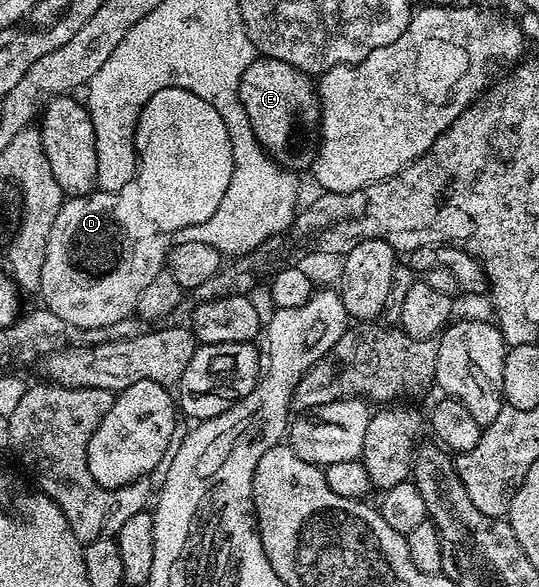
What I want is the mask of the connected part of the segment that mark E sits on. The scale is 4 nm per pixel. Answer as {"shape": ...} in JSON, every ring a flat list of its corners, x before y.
{"shape":[[260,55,254,58,252,64,247,68,245,77,239,84,239,96,253,125,257,142,280,166,284,166,287,170,301,172,304,166,306,169,313,165,315,150,312,145,309,147,309,133,312,130,314,133,318,129,321,121,321,103,317,97,316,89,311,88,311,82,309,86,310,79,294,72,294,70,291,64,287,64,283,60]]}

